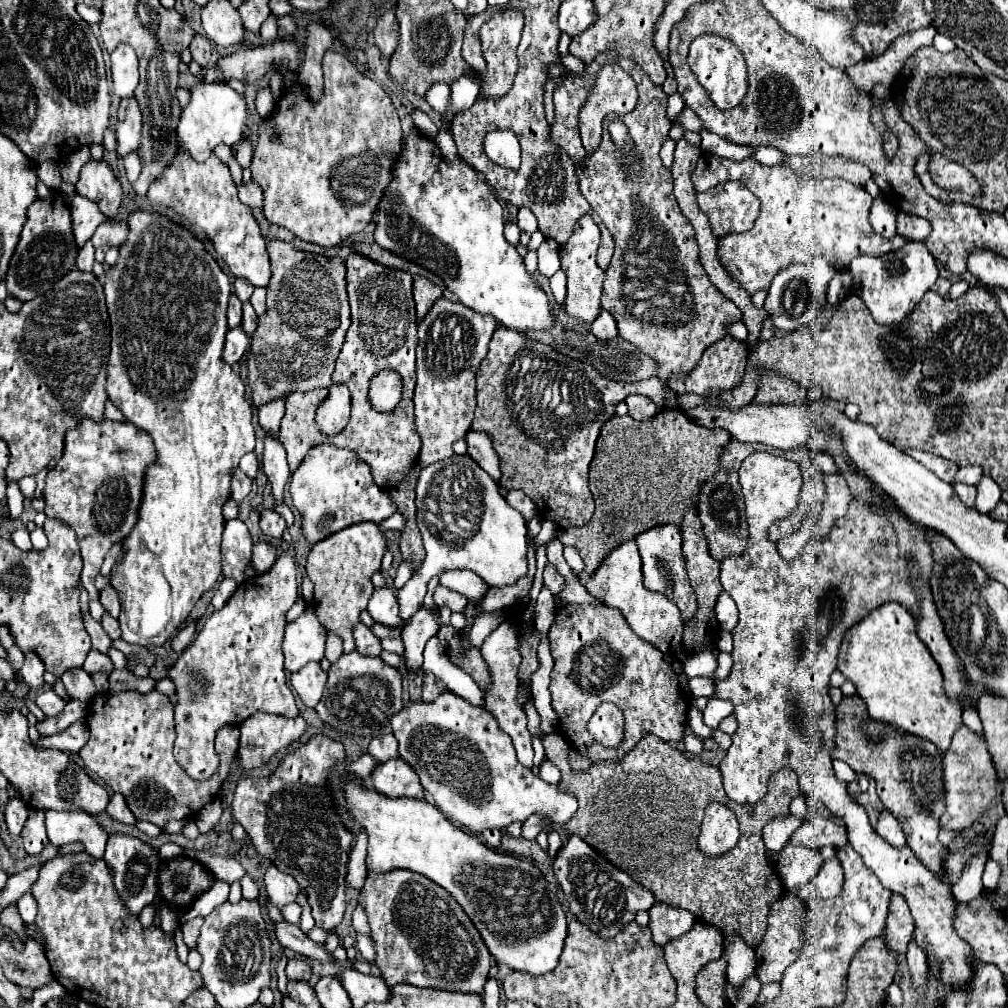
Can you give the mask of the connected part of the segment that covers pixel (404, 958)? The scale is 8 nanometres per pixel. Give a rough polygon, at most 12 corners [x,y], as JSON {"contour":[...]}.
{"contour":[[418,873],[360,897],[388,985],[484,991],[478,929]]}

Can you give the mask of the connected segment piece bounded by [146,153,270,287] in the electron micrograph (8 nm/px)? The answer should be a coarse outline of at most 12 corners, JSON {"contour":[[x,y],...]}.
{"contour":[[186,153],[154,209],[202,227],[234,277],[268,285],[266,239],[216,155]]}

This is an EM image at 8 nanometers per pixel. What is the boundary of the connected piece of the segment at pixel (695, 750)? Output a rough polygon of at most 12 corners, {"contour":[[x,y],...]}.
{"contour":[[696,735],[682,739],[682,749],[698,755],[704,751],[702,741]]}

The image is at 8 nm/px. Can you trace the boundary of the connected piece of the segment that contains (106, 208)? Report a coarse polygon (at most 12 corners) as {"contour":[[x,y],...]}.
{"contour":[[90,159],[76,183],[106,217],[118,215],[122,189],[104,161]]}

